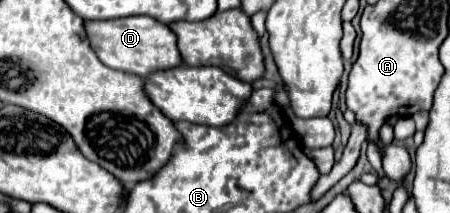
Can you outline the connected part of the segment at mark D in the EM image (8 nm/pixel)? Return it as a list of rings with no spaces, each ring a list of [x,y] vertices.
[[[130,16],[96,22],[86,20],[86,32],[98,58],[114,70],[146,78],[152,72],[176,68],[182,64],[182,56],[176,46],[176,34],[168,26],[158,24],[158,20],[154,20],[152,16]]]

